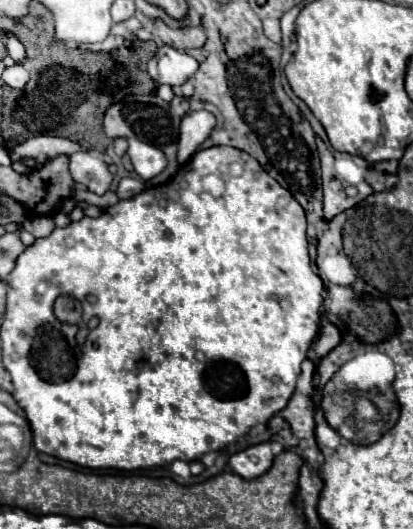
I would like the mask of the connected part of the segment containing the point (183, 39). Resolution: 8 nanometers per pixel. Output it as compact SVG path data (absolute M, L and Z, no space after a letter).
M153 21L153 35L175 49L185 49L185 45L201 47L205 43L205 33L199 27L175 27L173 29L165 25L165 21Z

